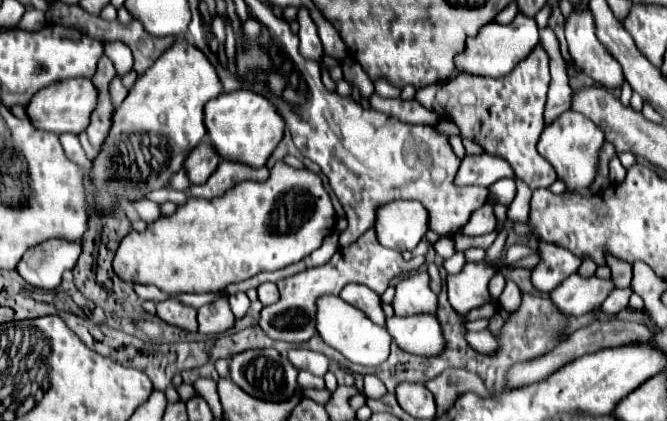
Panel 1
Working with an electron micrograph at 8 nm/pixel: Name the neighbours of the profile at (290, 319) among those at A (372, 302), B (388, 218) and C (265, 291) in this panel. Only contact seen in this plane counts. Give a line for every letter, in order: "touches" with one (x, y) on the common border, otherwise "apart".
A: touches (361, 284)
B: touches (382, 244)
C: touches (278, 298)

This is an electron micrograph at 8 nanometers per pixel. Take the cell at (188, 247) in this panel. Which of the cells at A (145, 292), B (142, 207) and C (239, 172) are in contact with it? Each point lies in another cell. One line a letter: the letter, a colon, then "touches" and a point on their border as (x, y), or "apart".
A: touches (155, 286)
B: touches (154, 220)
C: touches (230, 188)

